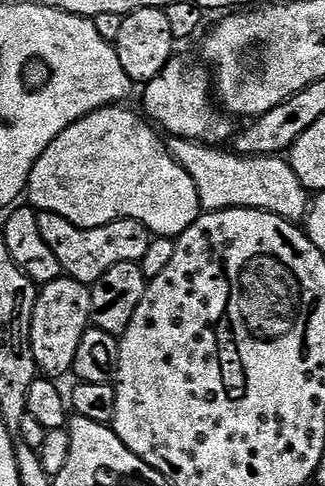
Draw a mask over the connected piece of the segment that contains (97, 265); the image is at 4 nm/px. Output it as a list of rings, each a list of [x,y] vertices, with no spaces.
[[[51,211],[38,212],[40,237],[44,237],[44,245],[56,253],[56,261],[60,261],[63,272],[69,278],[87,285],[93,285],[112,269],[112,265],[121,263],[141,264],[144,253],[148,253],[151,233],[140,221],[117,219],[108,225],[99,227],[74,227],[64,217]]]

